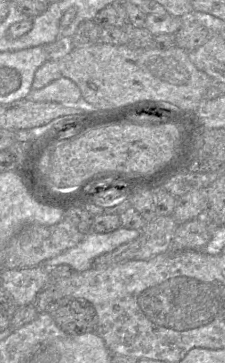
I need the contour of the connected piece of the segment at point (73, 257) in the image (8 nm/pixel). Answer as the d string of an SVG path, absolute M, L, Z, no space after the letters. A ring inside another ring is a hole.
M121 226L112 232L96 233L91 230L83 234L84 238L76 246L44 261L41 265L51 269L65 264L75 272L86 271L93 266L98 256L112 252L119 246L137 239L141 235L141 230Z

